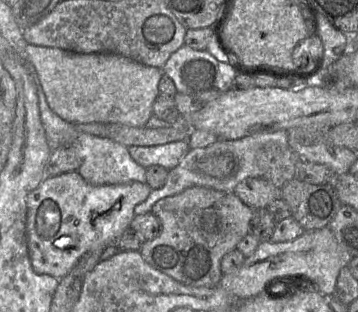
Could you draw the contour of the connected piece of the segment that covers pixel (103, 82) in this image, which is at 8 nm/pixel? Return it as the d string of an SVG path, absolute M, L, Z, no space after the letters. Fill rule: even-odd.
M31 44L26 45L25 56L37 72L50 108L62 119L71 123L118 123L133 127L153 123L153 104L159 95L162 69L117 54L80 54Z

